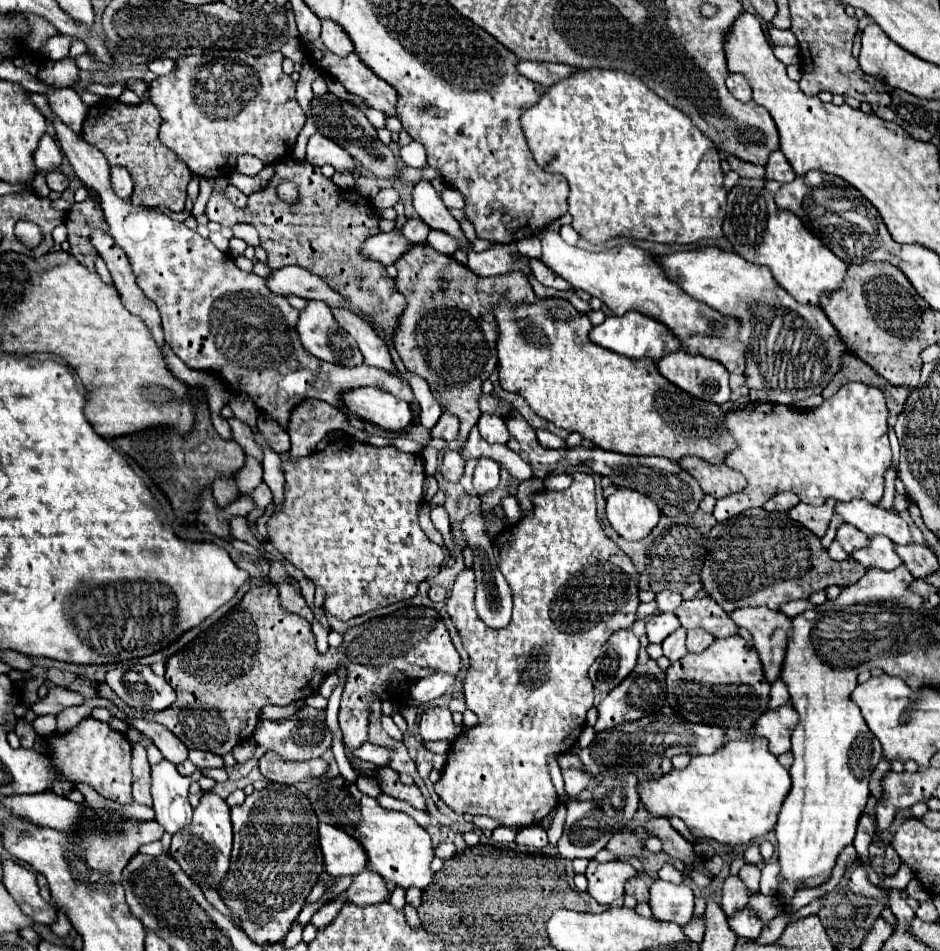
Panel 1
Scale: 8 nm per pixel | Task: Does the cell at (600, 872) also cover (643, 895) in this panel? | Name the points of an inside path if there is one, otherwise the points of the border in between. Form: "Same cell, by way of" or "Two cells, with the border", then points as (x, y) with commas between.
Two cells, with the border (626, 894), (624, 886), (629, 882), (629, 879), (632, 879), (633, 877), (639, 875)

